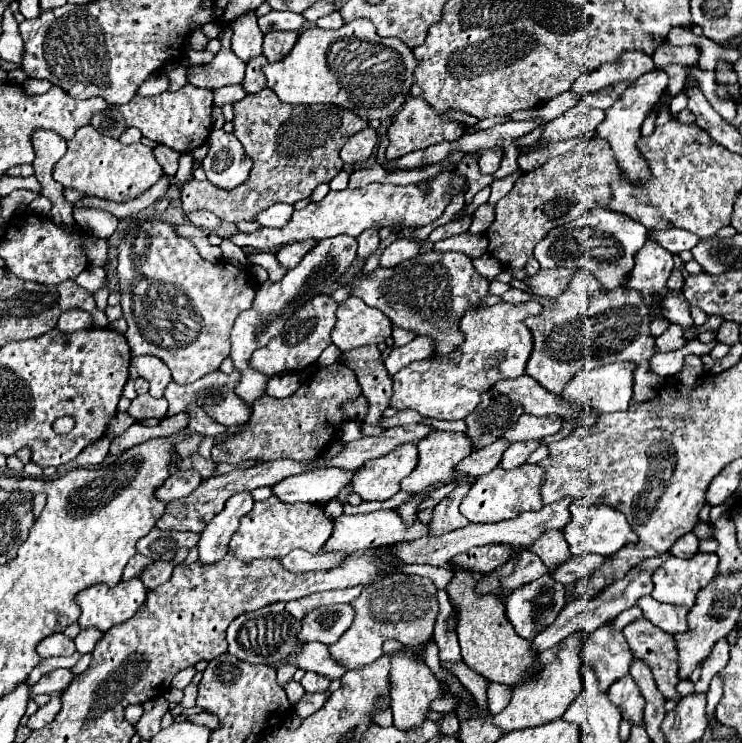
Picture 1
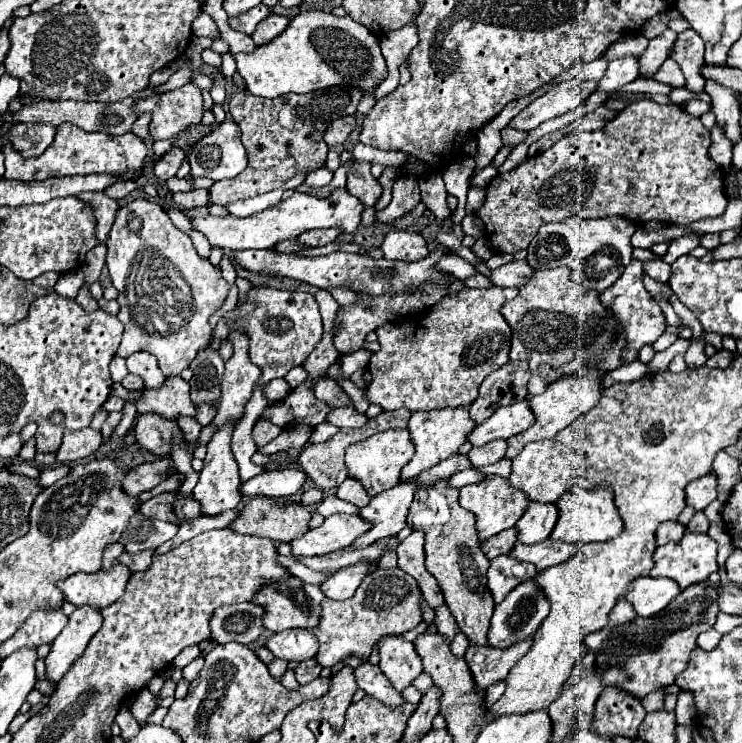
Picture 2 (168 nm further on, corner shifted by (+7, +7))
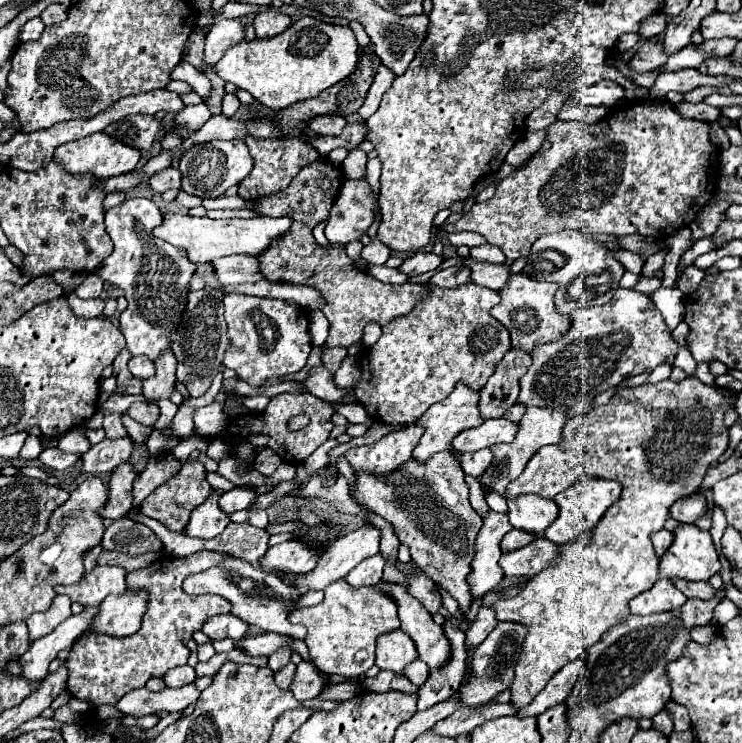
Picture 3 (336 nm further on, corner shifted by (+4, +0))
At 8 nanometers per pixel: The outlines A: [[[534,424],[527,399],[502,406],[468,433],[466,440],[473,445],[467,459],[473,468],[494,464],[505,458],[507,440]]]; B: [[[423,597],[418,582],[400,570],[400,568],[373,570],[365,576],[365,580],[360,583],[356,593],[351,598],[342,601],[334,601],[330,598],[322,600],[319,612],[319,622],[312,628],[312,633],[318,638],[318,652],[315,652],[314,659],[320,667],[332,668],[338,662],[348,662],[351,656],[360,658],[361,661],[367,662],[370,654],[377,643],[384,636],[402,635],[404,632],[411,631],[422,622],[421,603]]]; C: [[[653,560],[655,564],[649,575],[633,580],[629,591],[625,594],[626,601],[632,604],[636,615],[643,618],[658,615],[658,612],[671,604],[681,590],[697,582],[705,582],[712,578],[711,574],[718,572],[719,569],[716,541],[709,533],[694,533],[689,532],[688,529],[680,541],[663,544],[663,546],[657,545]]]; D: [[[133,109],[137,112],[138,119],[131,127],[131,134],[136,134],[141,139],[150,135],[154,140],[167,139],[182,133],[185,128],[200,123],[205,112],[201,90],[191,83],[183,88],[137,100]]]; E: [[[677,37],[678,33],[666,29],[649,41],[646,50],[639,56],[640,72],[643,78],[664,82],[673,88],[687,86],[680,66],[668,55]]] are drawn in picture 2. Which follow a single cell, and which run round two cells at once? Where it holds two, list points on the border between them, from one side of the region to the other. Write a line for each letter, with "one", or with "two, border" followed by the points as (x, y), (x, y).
A: two, border (506, 441), (498, 438), (488, 441), (483, 445), (473, 447)
B: one
C: two, border (649, 575), (652, 577), (669, 577), (681, 589)
D: two, border (138, 115), (142, 112), (147, 112), (151, 116), (148, 124), (149, 134)
E: two, border (669, 57), (657, 70), (642, 75)

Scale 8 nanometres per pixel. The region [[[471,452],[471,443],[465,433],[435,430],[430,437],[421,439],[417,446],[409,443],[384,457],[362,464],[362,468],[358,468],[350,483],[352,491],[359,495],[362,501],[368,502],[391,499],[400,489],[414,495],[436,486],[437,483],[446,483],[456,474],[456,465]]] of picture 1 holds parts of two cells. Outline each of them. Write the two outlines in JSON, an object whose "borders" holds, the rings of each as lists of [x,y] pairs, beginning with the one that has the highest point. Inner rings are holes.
{"borders":[[[[435,430],[435,433],[432,433],[430,437],[421,439],[416,447],[418,448],[417,467],[413,469],[410,475],[404,477],[400,484],[401,490],[412,495],[426,491],[429,487],[436,486],[437,483],[446,483],[446,481],[456,474],[456,465],[472,452],[471,443],[469,439],[467,439],[465,433],[441,430]]],[[[411,443],[401,446],[358,468],[353,476],[352,491],[362,501],[386,501],[400,491],[404,477],[410,475],[418,463],[418,448]]]]}

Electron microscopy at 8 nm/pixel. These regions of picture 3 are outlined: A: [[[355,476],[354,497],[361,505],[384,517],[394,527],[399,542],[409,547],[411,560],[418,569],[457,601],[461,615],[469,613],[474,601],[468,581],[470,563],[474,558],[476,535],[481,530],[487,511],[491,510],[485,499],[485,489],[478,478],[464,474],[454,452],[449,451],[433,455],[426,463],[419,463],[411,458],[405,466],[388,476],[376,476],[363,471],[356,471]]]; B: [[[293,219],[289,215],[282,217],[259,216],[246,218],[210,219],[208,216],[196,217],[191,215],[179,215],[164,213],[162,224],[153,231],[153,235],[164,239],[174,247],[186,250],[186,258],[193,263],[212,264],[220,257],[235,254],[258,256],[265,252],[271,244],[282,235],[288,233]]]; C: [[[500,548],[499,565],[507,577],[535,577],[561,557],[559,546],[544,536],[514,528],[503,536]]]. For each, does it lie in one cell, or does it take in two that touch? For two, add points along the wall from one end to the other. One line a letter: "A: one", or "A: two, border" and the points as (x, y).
A: two, border (465, 474), (463, 478), (468, 487), (468, 503), (482, 519)
B: one
C: two, border (536, 536), (527, 544), (502, 554)

